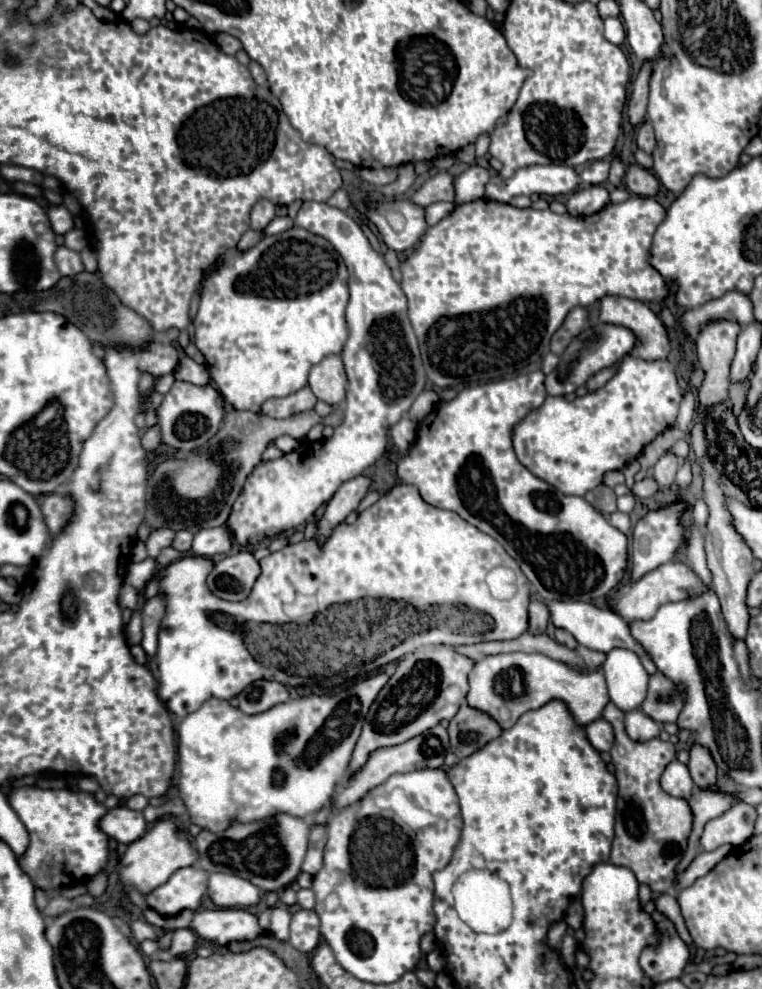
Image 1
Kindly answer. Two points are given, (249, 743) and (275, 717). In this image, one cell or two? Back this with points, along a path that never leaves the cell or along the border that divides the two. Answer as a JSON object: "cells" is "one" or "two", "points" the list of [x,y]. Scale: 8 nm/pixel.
{"cells":"one","points":[[266,731]]}

